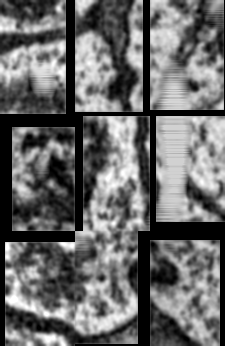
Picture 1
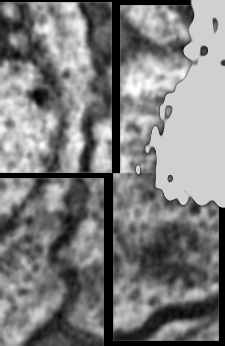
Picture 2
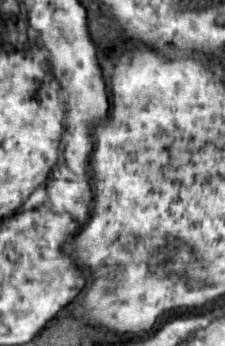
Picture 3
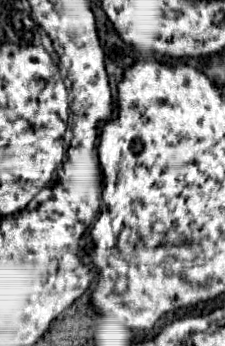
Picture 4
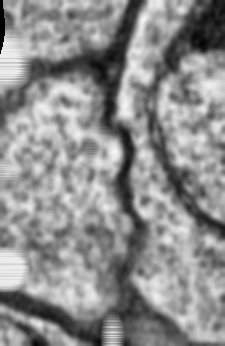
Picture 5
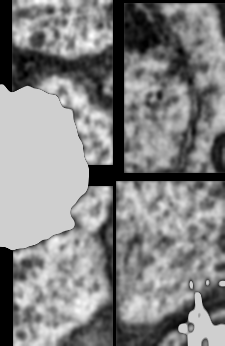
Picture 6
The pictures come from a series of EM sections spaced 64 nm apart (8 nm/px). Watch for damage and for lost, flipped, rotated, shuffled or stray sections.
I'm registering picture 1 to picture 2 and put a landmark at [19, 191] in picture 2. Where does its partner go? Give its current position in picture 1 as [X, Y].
[199, 176]

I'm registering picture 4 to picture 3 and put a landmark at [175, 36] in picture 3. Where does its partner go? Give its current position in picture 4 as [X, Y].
[174, 35]

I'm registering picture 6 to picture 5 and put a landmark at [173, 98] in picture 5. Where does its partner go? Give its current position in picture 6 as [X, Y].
[172, 101]

